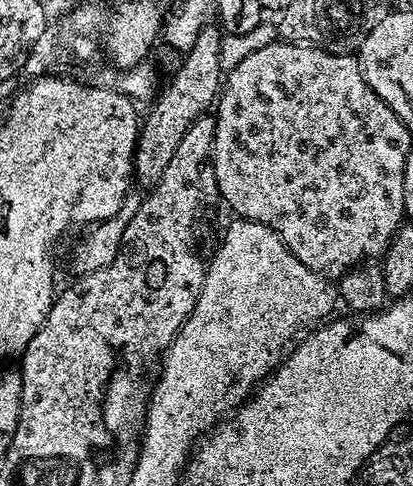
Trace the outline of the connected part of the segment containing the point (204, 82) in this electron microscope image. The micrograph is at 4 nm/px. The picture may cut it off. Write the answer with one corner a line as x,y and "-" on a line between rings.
217,25
206,26
196,36
196,44
192,44
190,50
185,51
182,63
174,74
170,83
165,83
164,89
154,99
150,110
141,119
138,127
138,143
134,145
134,160
132,163
132,174
145,188
153,188
164,176
164,168
168,168
172,156
176,153
176,144
184,140
184,132
192,128
196,119
203,117
206,110
215,105
220,93
220,87
224,82
224,71
222,69
222,57
220,48
224,34

